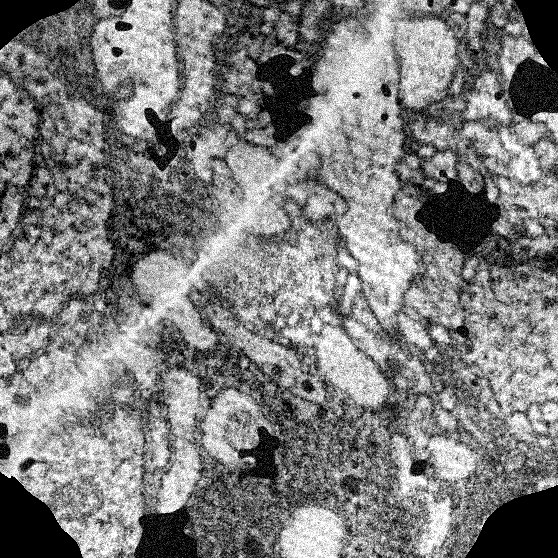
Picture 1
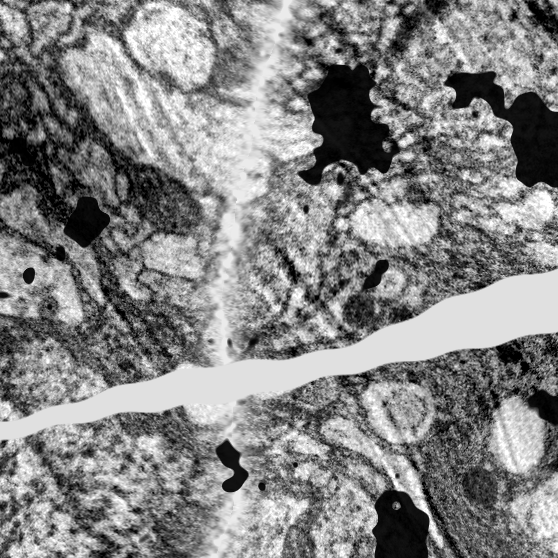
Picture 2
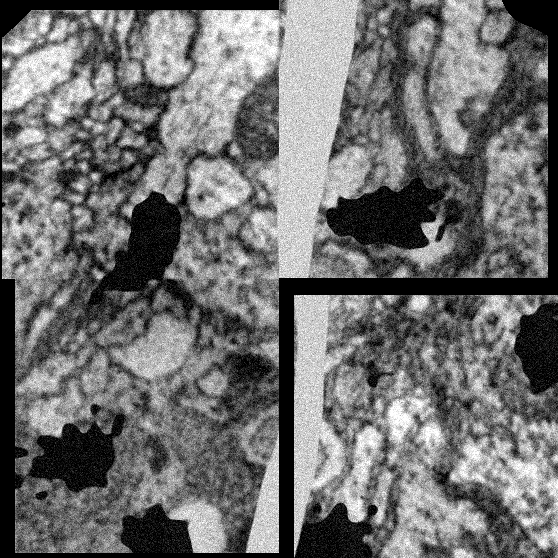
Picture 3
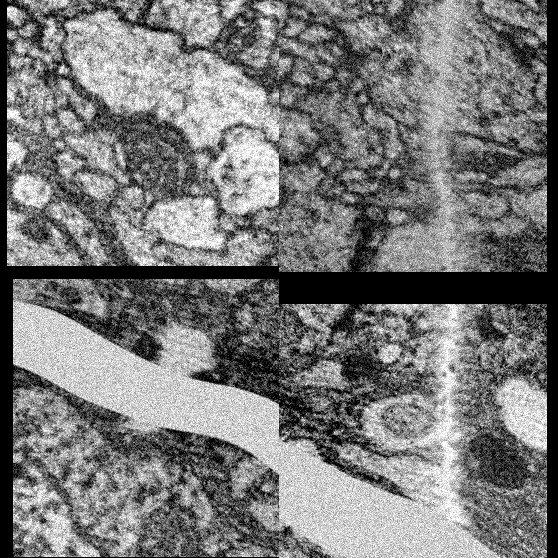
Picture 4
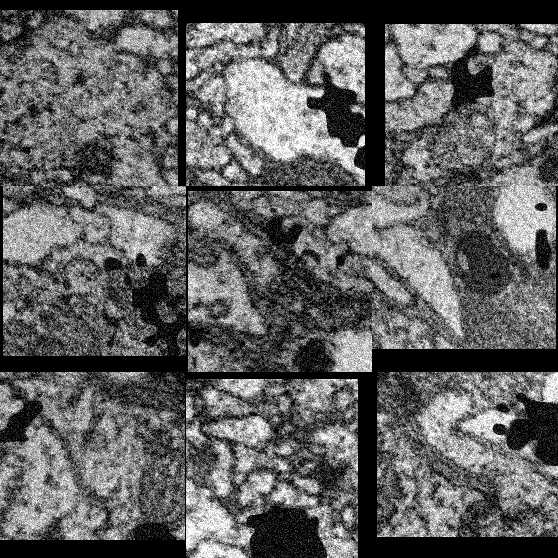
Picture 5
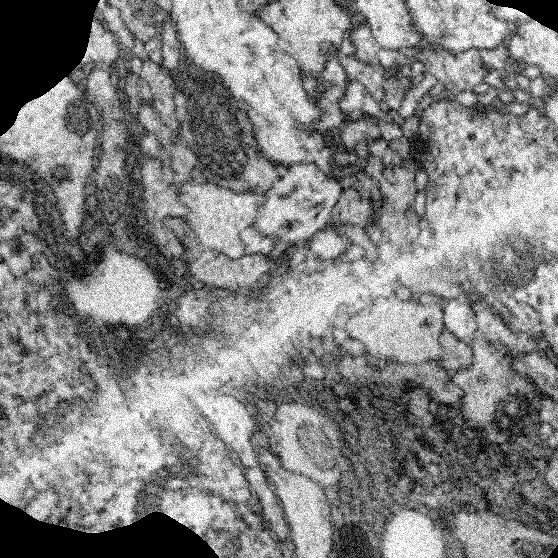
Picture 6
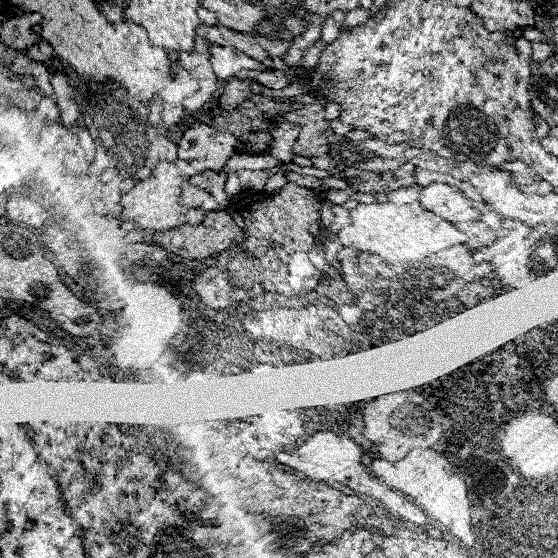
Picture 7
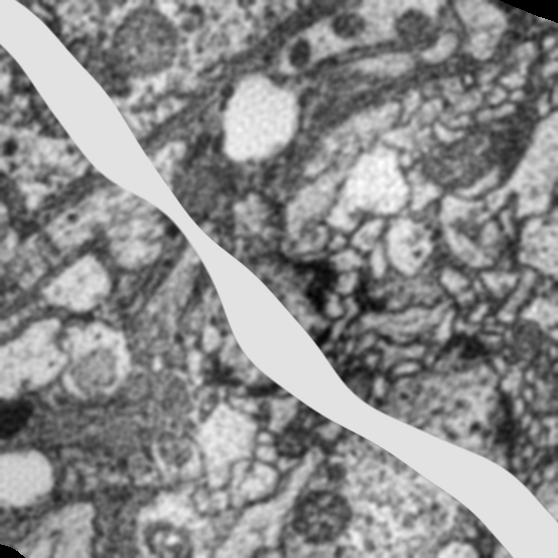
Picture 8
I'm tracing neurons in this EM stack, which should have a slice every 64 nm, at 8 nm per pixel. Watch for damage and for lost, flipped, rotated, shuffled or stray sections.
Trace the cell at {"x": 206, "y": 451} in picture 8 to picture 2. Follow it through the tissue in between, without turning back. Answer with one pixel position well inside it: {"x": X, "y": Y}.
{"x": 404, "y": 224}

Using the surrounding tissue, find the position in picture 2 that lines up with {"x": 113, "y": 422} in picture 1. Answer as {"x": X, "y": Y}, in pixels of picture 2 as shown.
{"x": 328, "y": 489}

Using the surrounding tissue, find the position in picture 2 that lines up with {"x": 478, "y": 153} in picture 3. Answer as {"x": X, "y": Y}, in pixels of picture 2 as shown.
{"x": 65, "y": 340}

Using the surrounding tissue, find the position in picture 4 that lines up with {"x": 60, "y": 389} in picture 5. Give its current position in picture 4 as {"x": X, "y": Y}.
{"x": 59, "y": 443}

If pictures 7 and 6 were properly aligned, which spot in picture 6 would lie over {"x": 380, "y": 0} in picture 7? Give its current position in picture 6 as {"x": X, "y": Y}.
{"x": 489, "y": 96}

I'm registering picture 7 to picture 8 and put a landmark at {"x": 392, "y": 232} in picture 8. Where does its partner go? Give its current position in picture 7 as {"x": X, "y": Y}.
{"x": 196, "y": 165}

